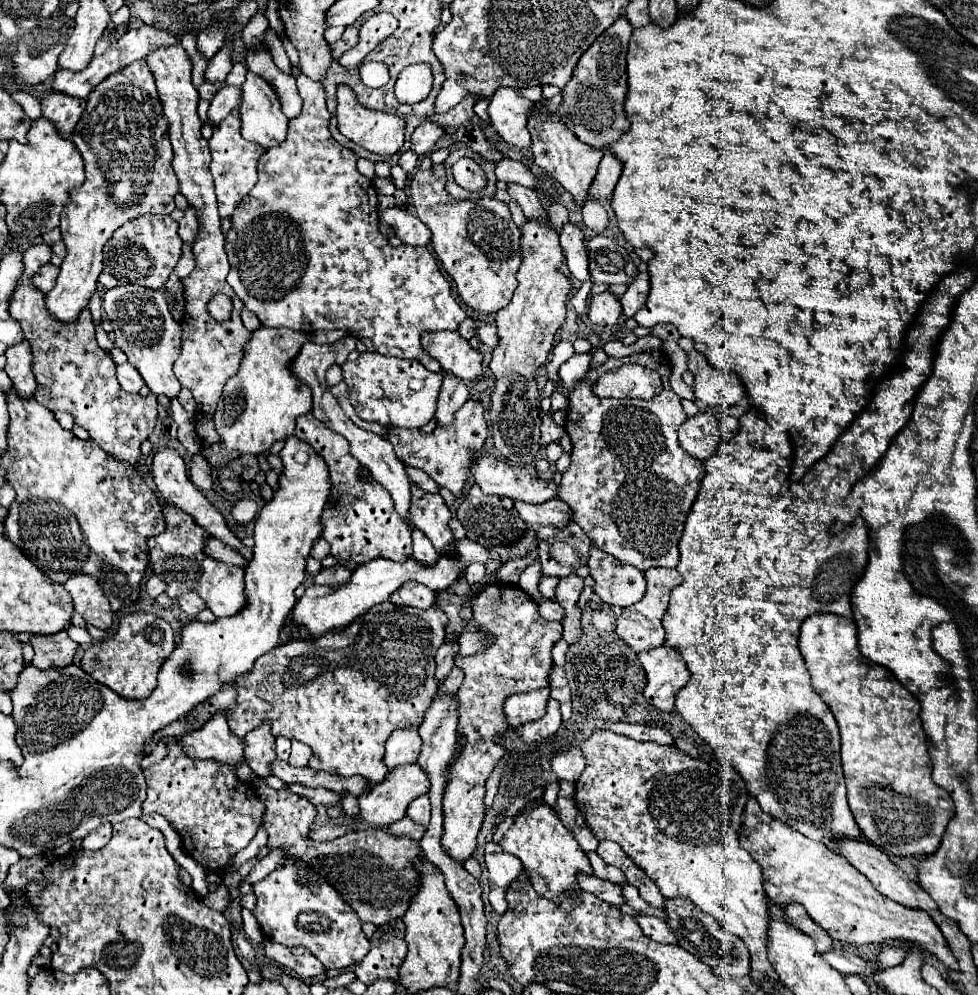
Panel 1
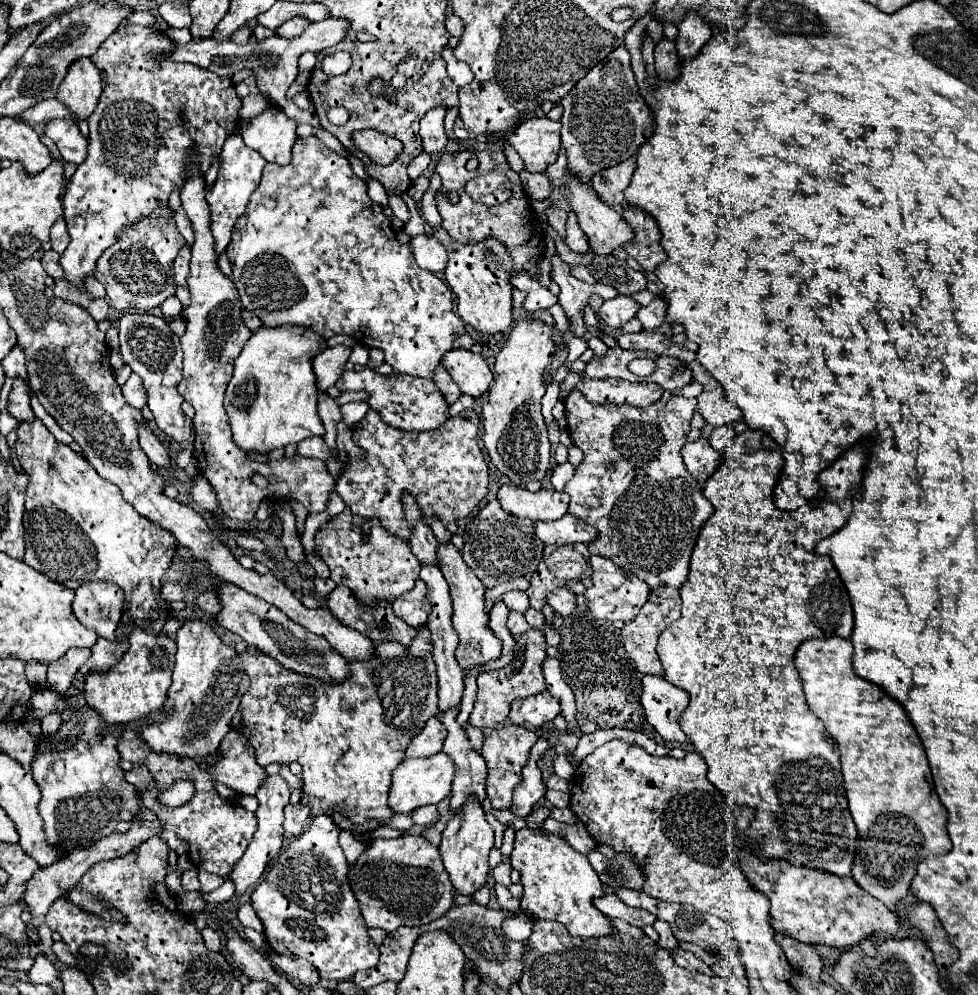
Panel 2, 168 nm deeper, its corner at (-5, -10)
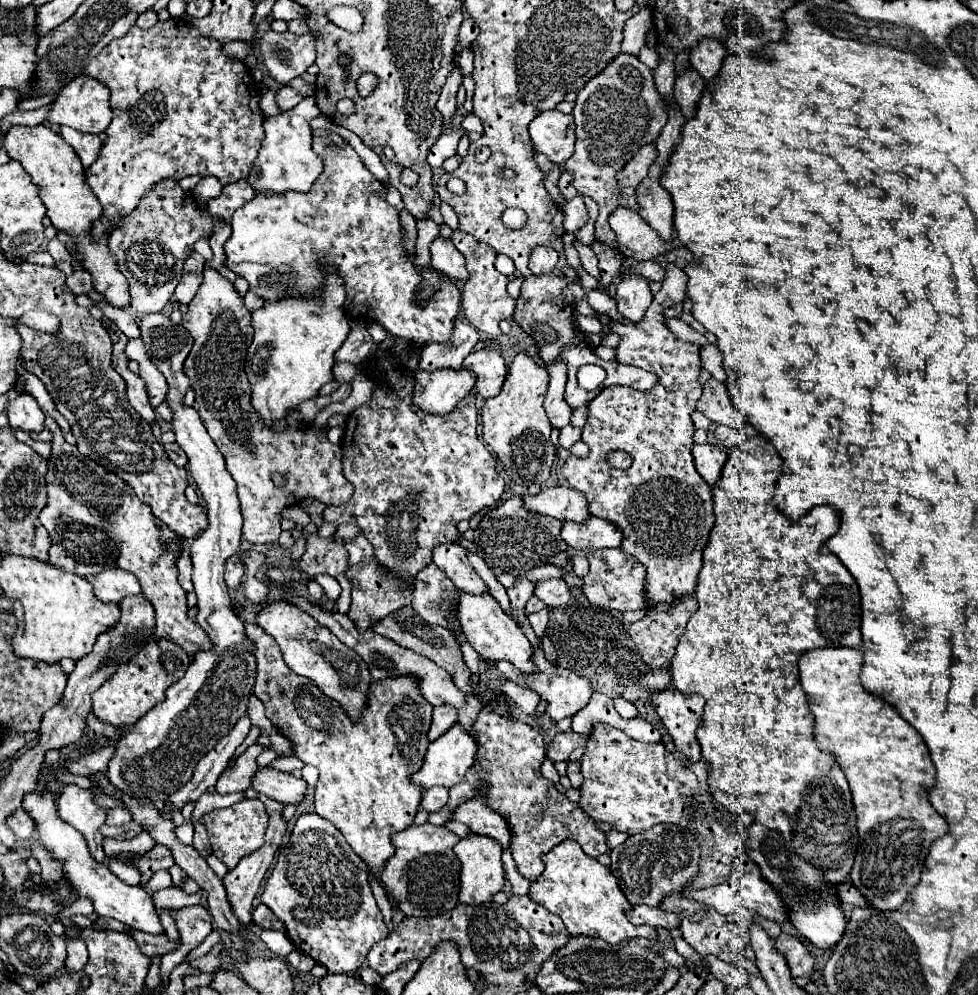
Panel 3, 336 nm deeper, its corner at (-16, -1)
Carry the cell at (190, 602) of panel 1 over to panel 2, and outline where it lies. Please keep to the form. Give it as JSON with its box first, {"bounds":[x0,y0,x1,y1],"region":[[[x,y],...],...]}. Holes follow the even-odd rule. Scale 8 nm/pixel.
{"bounds":[197,590,221,614],"region":[[[211,590],[211,592],[203,592],[199,598],[197,598],[197,606],[201,608],[201,610],[205,610],[205,612],[213,612],[213,614],[217,614],[217,612],[221,612],[221,598],[215,594],[215,590]]]}

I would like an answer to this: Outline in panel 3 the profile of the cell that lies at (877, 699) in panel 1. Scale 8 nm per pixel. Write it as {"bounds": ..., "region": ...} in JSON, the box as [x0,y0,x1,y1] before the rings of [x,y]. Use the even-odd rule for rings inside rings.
{"bounds":[800,647,948,911],"region":[[[822,647],[806,651],[800,661],[800,683],[808,695],[810,711],[816,717],[814,735],[822,751],[836,755],[850,783],[852,801],[858,817],[858,851],[850,873],[850,881],[860,889],[868,903],[882,911],[900,909],[910,897],[910,891],[920,883],[920,873],[930,851],[930,845],[948,833],[948,823],[938,815],[928,801],[928,791],[934,787],[934,763],[930,751],[916,729],[900,717],[900,713],[882,697],[868,693],[860,685],[862,649],[852,647]]]}

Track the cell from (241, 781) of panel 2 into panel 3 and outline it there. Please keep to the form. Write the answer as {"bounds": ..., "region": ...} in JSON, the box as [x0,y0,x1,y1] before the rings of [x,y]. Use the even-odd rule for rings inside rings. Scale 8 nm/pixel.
{"bounds":[252,767,306,803],"region":[[[258,767],[252,777],[252,787],[280,803],[300,803],[306,793],[306,781],[296,779],[290,773],[282,773],[272,767]]]}

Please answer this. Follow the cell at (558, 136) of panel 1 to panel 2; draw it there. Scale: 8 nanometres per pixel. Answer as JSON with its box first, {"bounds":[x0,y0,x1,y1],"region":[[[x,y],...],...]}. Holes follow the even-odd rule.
{"bounds":[565,172,633,256],"region":[[[565,172],[565,178],[567,178],[567,186],[565,186],[565,194],[569,196],[571,200],[571,208],[575,210],[577,218],[579,218],[579,226],[581,230],[587,234],[589,238],[589,246],[595,254],[599,256],[609,256],[613,254],[617,248],[625,248],[631,240],[633,240],[633,230],[631,226],[613,210],[609,208],[607,204],[603,204],[597,194],[593,194],[593,188],[589,184],[583,184],[579,182],[575,176],[569,176],[569,172]]]}

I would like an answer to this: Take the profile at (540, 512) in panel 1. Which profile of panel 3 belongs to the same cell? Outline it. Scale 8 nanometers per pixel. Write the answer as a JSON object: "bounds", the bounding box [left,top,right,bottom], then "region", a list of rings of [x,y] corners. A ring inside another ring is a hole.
{"bounds":[560,517,622,553],"region":[[[588,517],[584,523],[564,523],[560,537],[570,547],[584,553],[602,547],[620,547],[622,541],[620,529],[600,517]]]}

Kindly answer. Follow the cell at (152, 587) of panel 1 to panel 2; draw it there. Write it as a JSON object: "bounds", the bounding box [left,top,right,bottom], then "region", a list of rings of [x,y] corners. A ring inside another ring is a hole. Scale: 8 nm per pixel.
{"bounds":[161,582,183,602],"region":[[[165,582],[163,588],[161,588],[161,594],[163,594],[163,598],[165,598],[167,602],[183,600],[183,586],[181,586],[179,582],[177,582],[177,584],[173,584],[173,582]]]}

